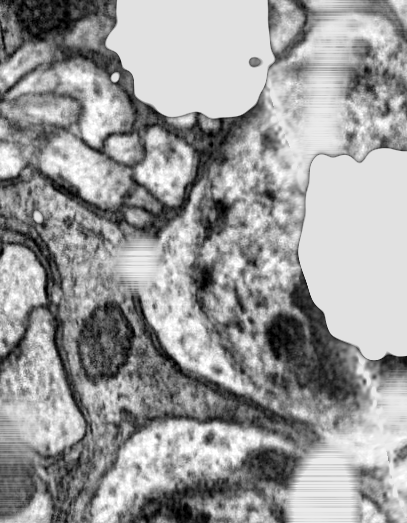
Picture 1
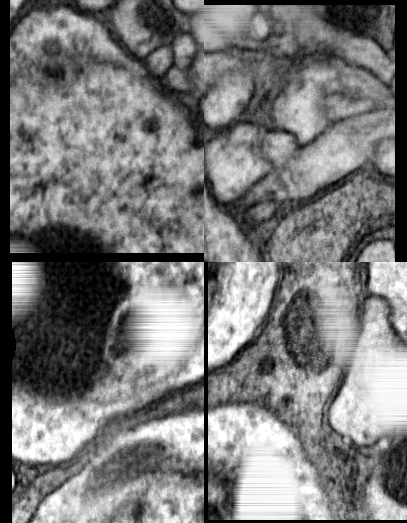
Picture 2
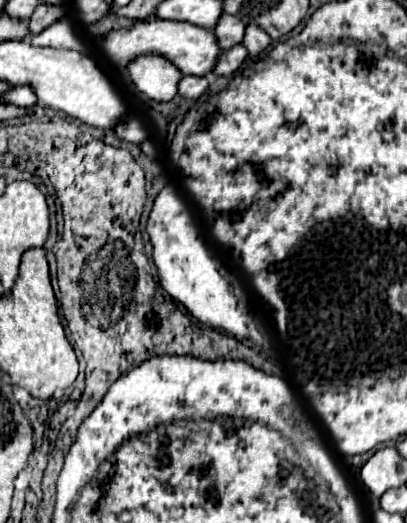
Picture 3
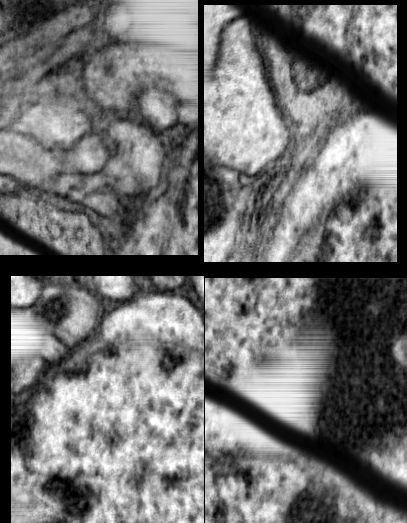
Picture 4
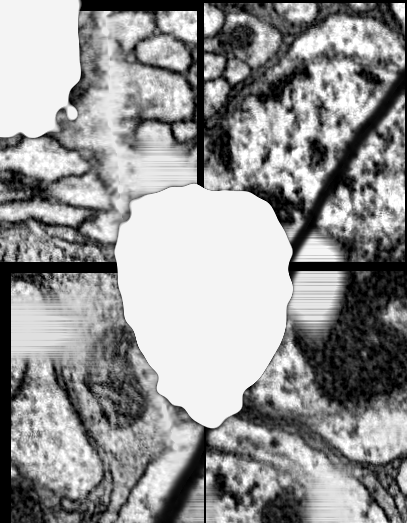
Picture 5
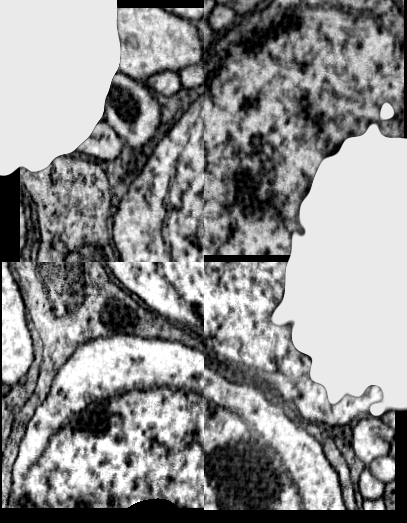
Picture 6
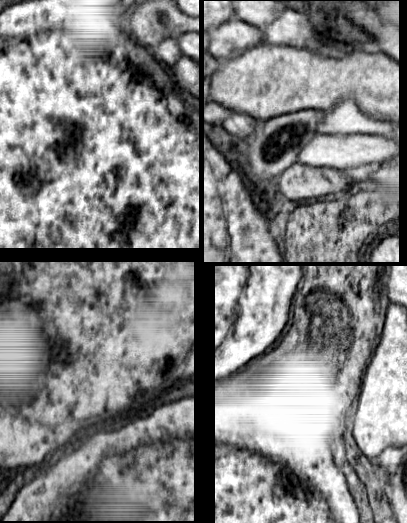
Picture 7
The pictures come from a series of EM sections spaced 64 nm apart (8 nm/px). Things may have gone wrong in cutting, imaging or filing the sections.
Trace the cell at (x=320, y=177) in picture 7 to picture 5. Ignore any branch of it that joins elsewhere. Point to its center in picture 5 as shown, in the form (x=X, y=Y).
(x=105, y=228)

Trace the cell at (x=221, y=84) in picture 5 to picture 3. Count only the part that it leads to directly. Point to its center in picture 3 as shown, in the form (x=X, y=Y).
(x=230, y=61)

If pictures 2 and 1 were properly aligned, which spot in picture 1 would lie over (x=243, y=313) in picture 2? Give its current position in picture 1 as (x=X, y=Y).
(x=169, y=324)

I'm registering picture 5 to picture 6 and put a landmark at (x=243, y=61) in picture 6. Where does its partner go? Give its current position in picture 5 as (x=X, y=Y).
(x=256, y=114)

